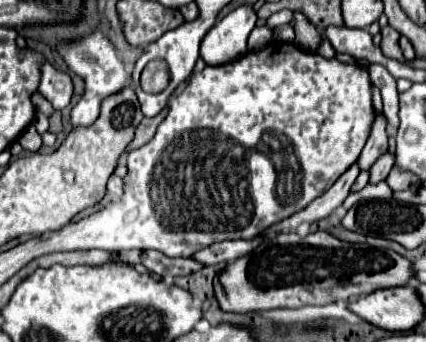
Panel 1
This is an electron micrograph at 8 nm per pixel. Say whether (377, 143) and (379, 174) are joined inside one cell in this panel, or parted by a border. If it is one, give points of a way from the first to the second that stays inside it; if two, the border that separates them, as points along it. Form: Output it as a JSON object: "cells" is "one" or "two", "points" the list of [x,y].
{"cells":"two","points":[[368,170],[370,170],[371,165],[373,165],[373,163],[385,151],[388,150]]}

